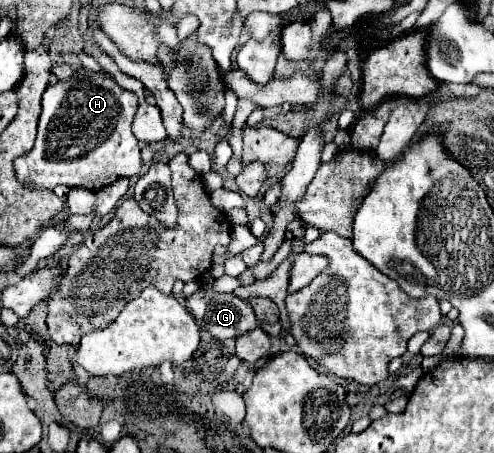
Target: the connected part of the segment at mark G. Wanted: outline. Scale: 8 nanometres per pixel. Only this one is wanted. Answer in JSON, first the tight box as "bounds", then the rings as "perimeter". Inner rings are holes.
{"bounds":[186,288,258,342],"perimeter":[[[200,288],[186,298],[186,308],[192,312],[198,326],[206,328],[220,342],[258,328],[250,302],[234,294],[214,294]]]}

